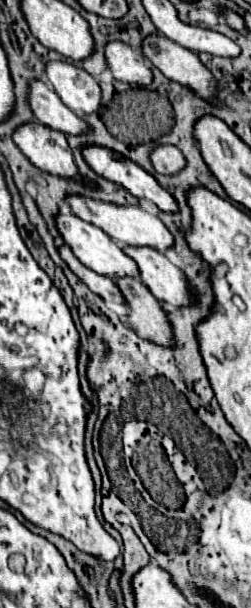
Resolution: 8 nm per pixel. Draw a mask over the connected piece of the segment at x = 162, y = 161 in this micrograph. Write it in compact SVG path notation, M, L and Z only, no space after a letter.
M173 145L157 147L151 155L151 163L157 169L157 173L161 173L161 175L177 175L187 165L185 155Z

